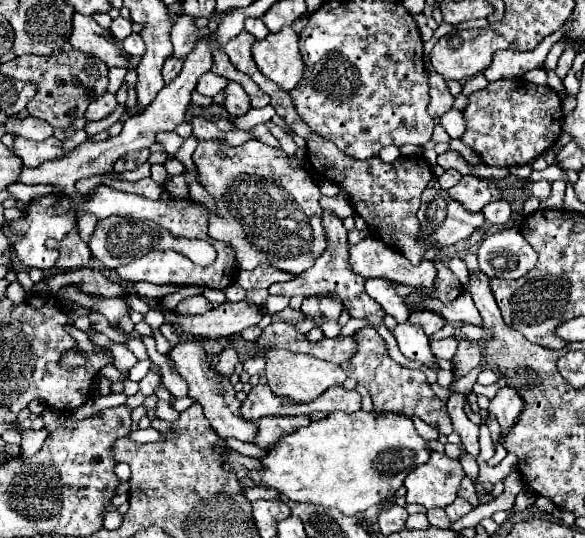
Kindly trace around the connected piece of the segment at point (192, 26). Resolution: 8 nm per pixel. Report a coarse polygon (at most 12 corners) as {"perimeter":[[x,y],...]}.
{"perimeter":[[181,16],[171,28],[173,54],[185,58],[195,40],[209,36],[191,16]]}

